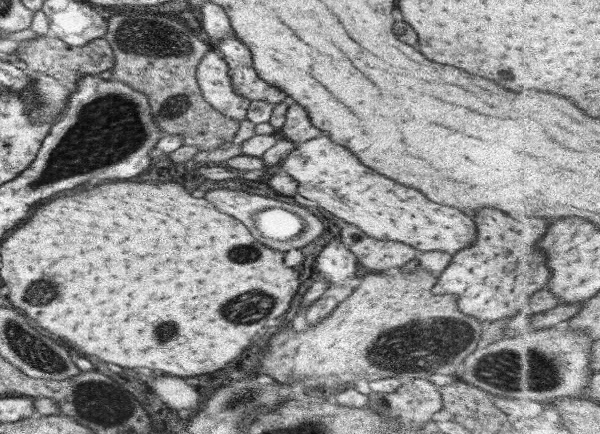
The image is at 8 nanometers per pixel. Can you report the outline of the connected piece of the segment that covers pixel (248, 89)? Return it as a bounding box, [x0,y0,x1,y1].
[215,34,285,104]

